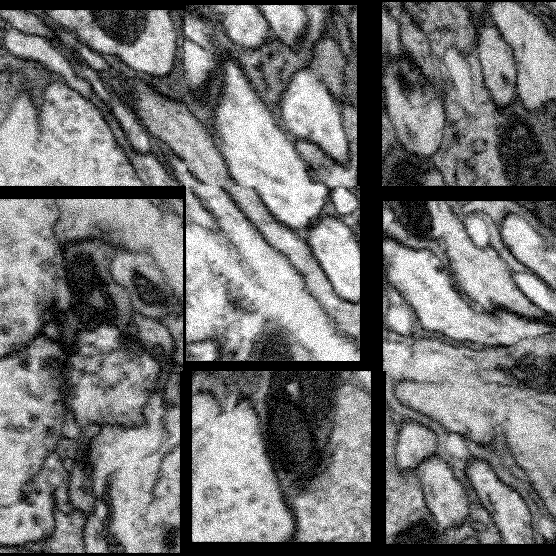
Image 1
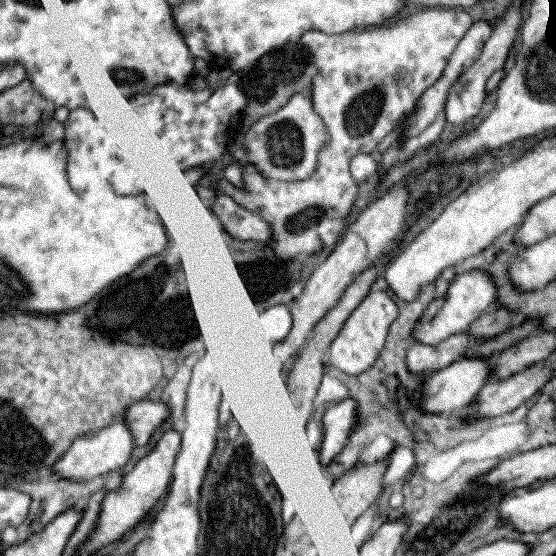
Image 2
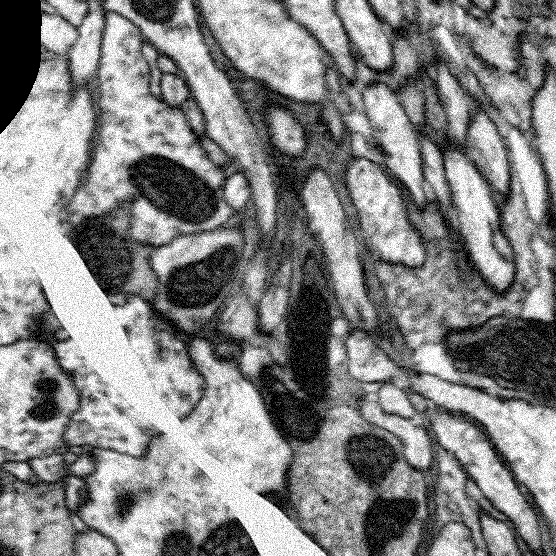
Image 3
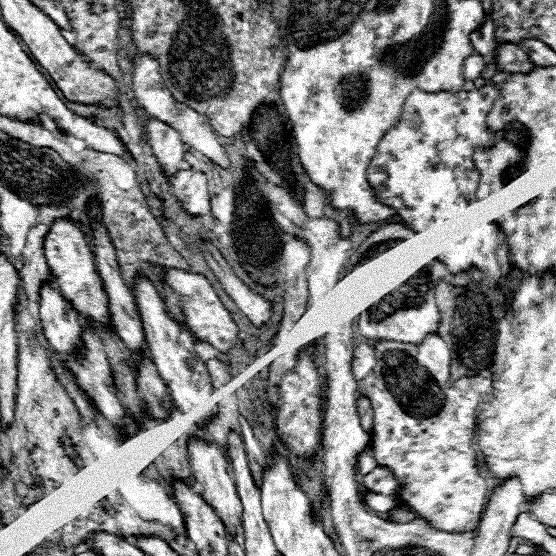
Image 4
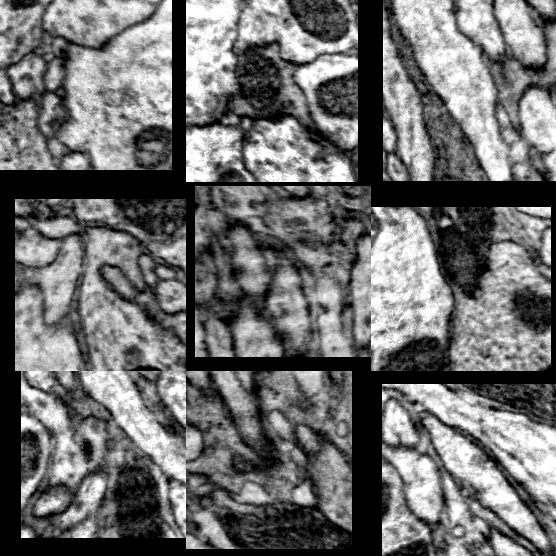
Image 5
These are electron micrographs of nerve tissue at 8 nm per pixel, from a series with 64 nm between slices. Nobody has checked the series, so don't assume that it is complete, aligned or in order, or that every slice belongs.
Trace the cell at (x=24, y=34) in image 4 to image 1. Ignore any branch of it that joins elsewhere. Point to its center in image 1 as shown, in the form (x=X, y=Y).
(x=460, y=410)

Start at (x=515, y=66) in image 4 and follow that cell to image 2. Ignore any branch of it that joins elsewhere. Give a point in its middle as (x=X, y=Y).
(x=18, y=105)

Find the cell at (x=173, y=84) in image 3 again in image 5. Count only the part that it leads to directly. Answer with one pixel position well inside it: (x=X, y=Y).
(x=175, y=297)

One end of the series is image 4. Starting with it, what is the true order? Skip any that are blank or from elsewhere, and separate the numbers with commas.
4, 3, 5, 2, 1

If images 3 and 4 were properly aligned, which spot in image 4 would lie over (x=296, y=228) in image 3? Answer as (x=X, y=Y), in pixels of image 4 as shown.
(x=289, y=293)

